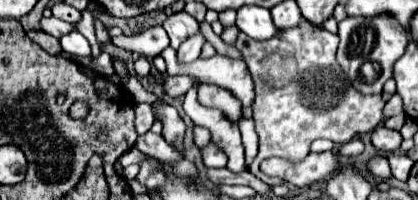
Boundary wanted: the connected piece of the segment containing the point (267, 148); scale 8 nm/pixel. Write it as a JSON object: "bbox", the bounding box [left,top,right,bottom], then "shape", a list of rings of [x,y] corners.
{"bbox":[235,20,383,184],"shape":[[[301,20],[295,28],[279,30],[269,40],[253,40],[247,34],[239,34],[235,48],[243,54],[243,60],[255,82],[253,120],[259,134],[259,154],[249,170],[267,184],[281,184],[279,178],[265,176],[259,164],[265,158],[279,156],[287,160],[303,160],[309,154],[309,146],[315,138],[329,138],[335,144],[349,142],[355,134],[373,132],[383,120],[381,94],[359,94],[347,80],[347,74],[335,60],[339,36],[327,32],[321,26],[313,26]]]}

